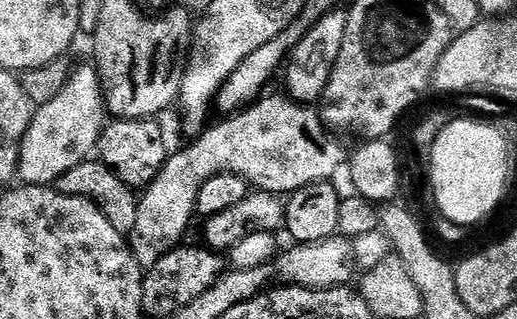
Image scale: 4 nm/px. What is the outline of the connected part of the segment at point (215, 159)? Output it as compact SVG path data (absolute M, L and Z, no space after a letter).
M262 96L247 109L226 116L221 122L210 124L200 137L190 140L186 149L170 152L165 165L159 171L155 180L140 194L137 202L139 219L135 219L135 227L127 235L127 240L133 247L133 253L141 266L148 267L163 255L178 248L186 240L185 232L189 224L195 221L199 187L220 173L234 173L244 177L250 186L263 193L288 195L307 187L311 183L319 183L336 178L336 173L342 172L347 161L347 149L336 141L334 134L327 128L322 114L316 113L316 108L300 104L288 96Z

